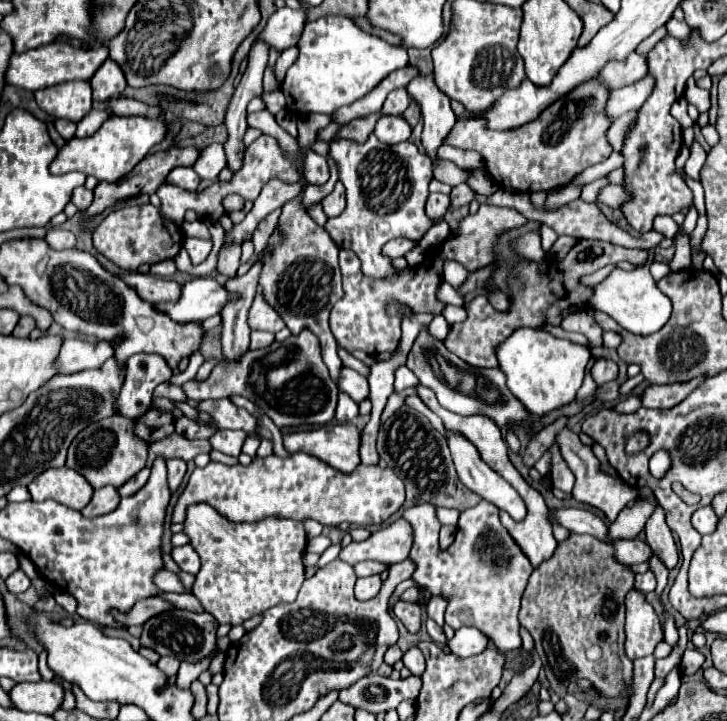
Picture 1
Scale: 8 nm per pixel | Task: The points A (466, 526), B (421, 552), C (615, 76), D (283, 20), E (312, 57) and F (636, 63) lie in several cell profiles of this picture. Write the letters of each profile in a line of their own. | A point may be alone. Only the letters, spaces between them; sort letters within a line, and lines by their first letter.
A B
C F
D
E

